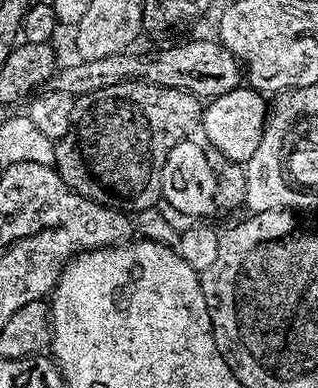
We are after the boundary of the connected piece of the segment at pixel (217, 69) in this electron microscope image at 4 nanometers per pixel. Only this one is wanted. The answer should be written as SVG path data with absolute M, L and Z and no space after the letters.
M199 38L179 46L171 46L155 54L135 54L136 51L123 51L113 56L103 56L98 60L77 60L75 64L62 65L52 75L50 89L69 92L75 97L95 92L99 88L109 87L128 81L146 81L163 87L176 87L189 91L201 100L217 98L237 87L243 80L243 68L222 42Z

